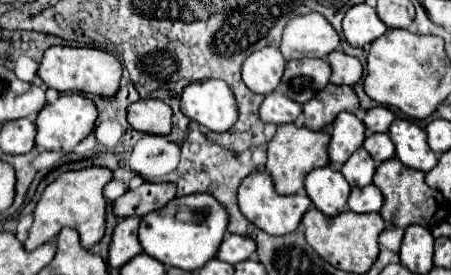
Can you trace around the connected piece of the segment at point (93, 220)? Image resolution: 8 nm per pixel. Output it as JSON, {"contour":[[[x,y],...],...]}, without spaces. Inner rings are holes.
{"contour":[[[92,166],[92,168],[80,168],[70,170],[58,176],[52,184],[48,184],[34,208],[34,222],[28,232],[28,238],[24,240],[26,250],[34,250],[42,246],[44,242],[50,242],[58,236],[62,228],[74,228],[80,232],[80,244],[90,250],[106,230],[106,200],[102,196],[102,188],[112,180],[112,172],[108,168]]]}

